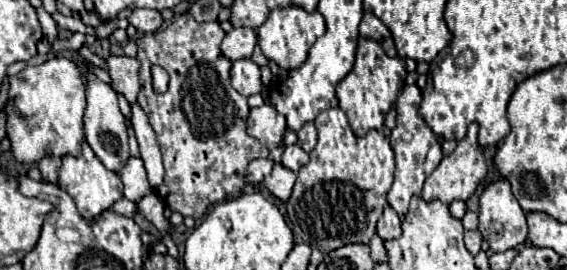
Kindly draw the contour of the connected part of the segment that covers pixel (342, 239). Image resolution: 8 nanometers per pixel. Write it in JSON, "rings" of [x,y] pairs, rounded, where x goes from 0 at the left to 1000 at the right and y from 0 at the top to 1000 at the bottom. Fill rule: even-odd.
{"rings":[[[601,400],[570,407],[556,437],[556,467],[563,519],[549,556],[549,600],[524,637],[517,719],[506,741],[513,852],[570,941],[612,904],[651,904],[693,681],[697,593],[686,519],[665,481],[630,507]]]}

